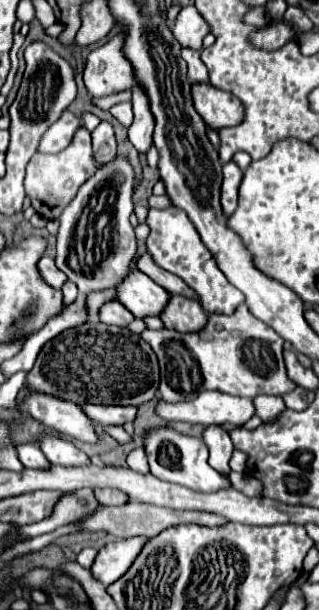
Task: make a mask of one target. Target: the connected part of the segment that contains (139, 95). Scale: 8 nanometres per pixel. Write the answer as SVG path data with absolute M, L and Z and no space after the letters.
M136 84L132 88L132 106L134 106L134 124L128 130L130 142L138 152L146 152L152 144L154 134L154 114L150 112L150 98L146 96L144 86Z

